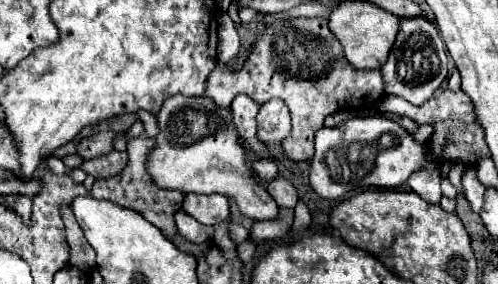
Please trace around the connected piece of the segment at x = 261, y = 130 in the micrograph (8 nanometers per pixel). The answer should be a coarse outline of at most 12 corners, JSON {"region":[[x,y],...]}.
{"region":[[260,106],[258,140],[282,144],[292,130],[288,106]]}

